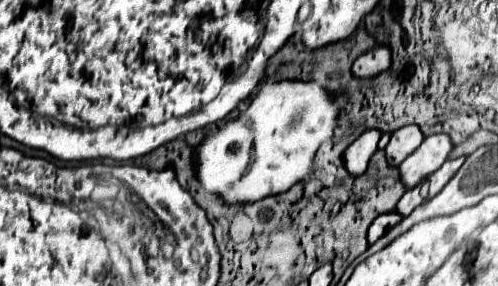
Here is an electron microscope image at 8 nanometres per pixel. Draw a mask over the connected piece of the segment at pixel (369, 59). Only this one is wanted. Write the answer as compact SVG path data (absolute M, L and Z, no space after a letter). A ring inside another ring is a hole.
M375 46L373 50L365 52L363 56L359 56L355 62L353 62L353 76L355 78L361 78L361 80L367 80L367 78L373 78L381 72L385 72L387 68L391 66L391 52L387 46Z

